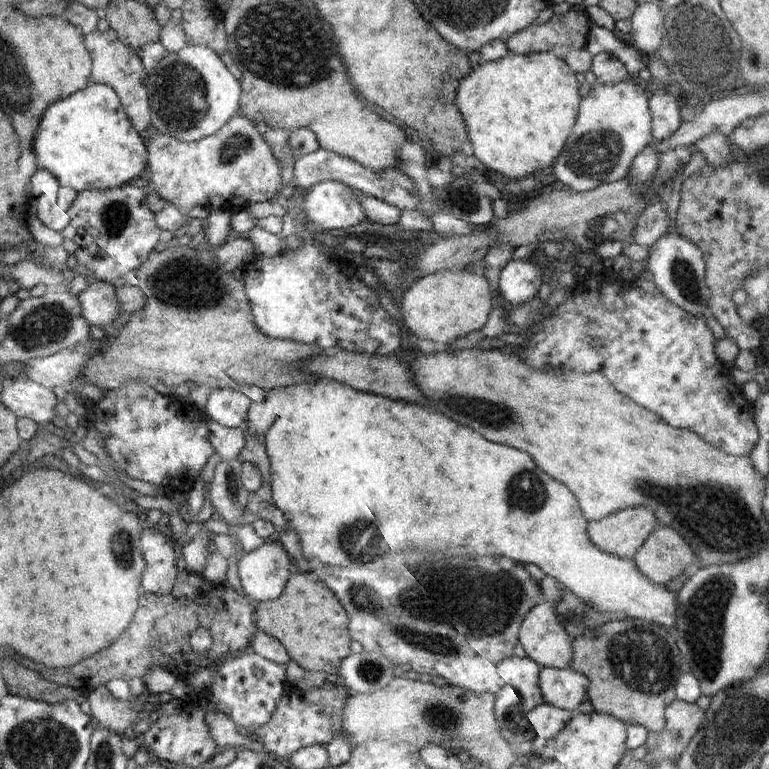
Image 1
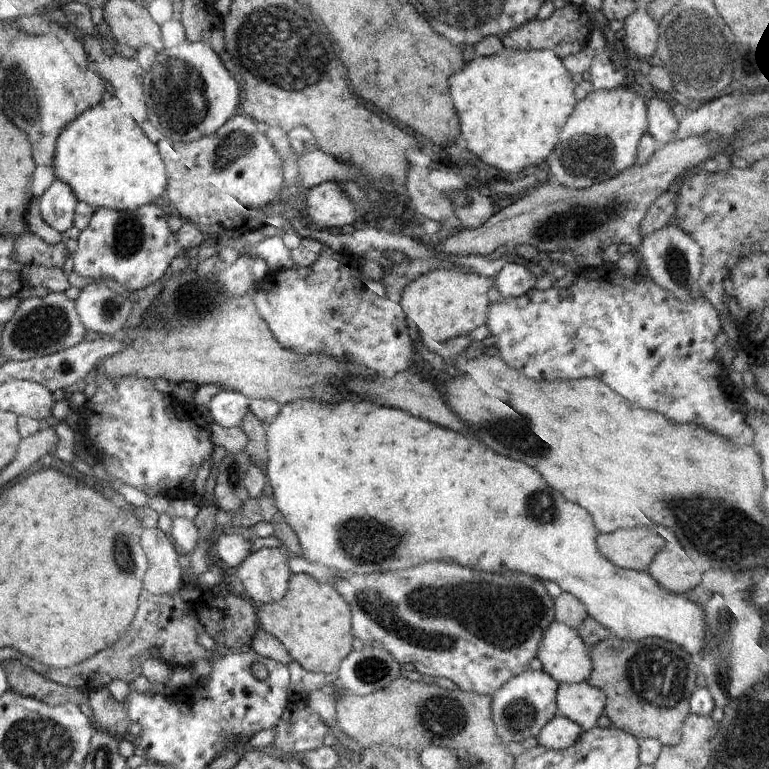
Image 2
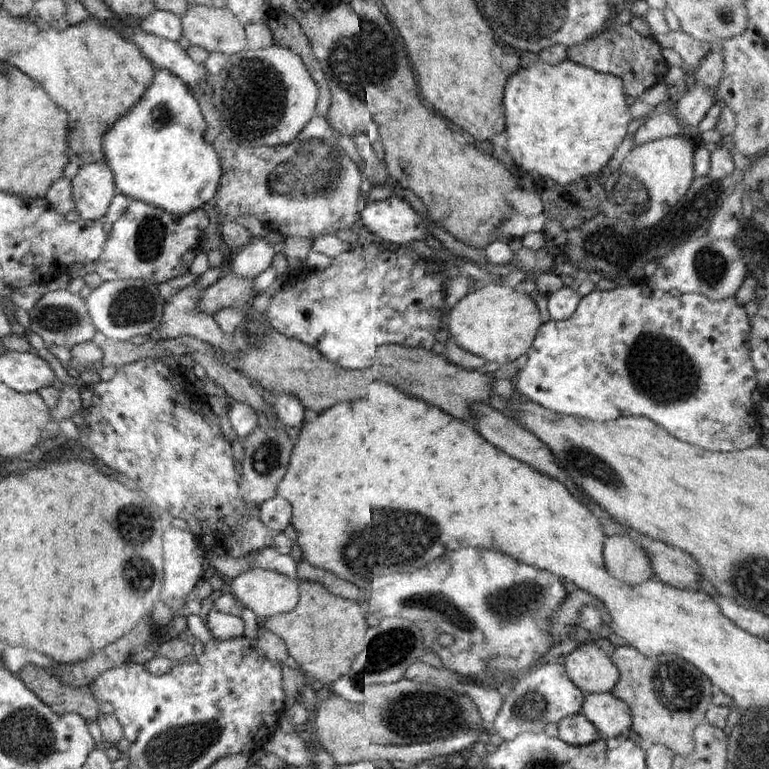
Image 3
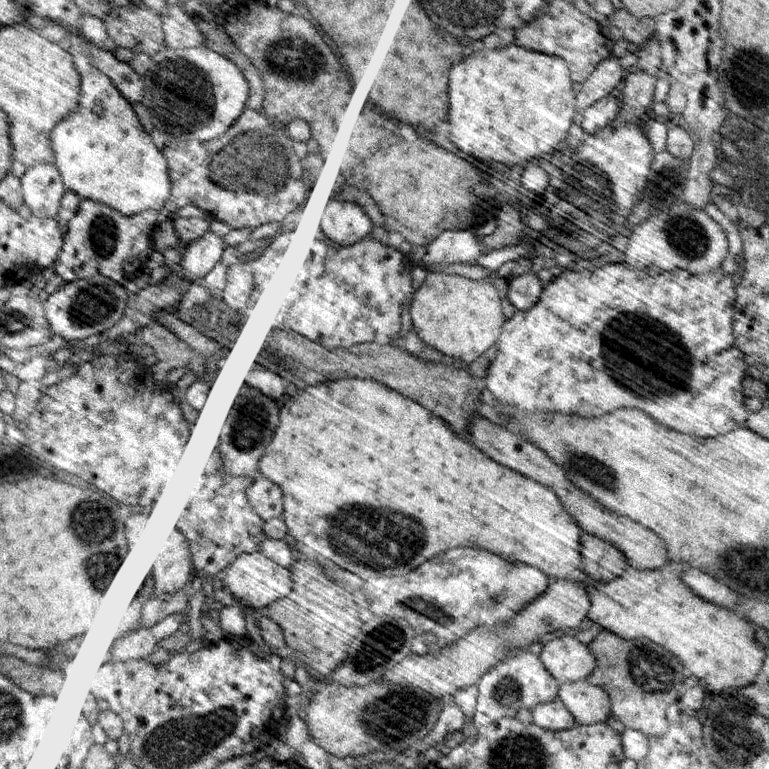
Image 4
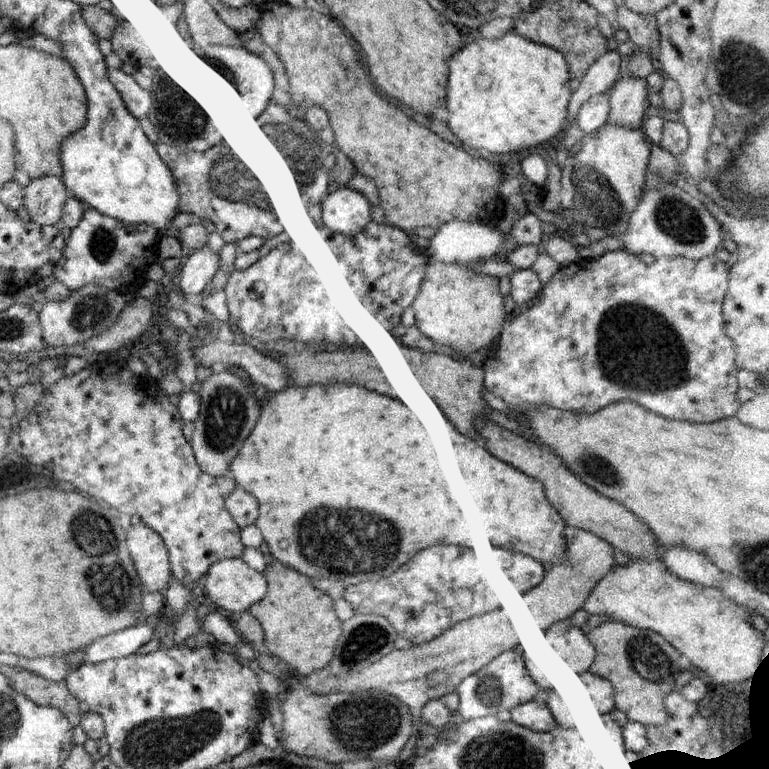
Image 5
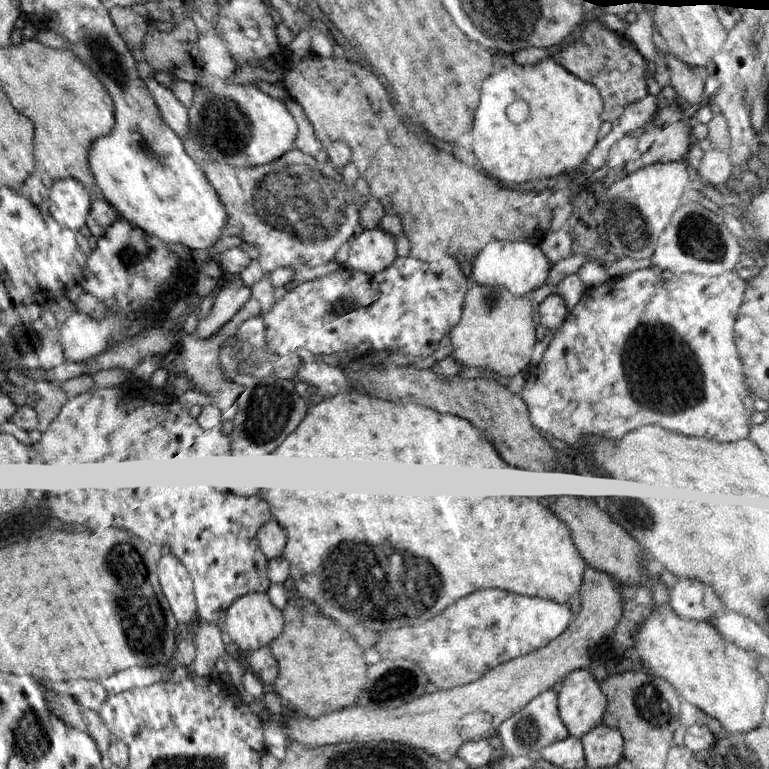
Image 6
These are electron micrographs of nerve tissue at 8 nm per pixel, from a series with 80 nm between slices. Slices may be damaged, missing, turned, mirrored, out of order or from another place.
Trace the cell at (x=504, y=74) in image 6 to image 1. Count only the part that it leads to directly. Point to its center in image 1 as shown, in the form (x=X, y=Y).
(x=518, y=110)

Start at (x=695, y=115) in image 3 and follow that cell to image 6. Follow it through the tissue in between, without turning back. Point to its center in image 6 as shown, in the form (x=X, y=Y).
(x=672, y=139)

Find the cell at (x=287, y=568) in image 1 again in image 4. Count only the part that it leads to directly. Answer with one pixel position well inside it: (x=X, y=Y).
(x=255, y=581)

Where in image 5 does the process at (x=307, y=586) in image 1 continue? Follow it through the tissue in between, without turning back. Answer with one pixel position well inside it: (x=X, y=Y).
(x=301, y=628)

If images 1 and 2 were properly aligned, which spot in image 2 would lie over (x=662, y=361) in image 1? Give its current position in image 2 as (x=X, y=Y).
(x=660, y=361)

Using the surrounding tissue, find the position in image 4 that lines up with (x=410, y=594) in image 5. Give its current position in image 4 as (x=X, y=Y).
(x=431, y=593)

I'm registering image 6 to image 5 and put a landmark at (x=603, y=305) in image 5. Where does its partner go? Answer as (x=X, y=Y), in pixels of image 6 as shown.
(x=624, y=325)

